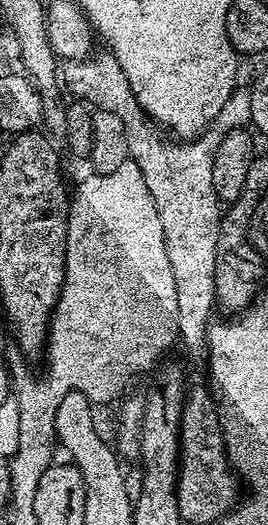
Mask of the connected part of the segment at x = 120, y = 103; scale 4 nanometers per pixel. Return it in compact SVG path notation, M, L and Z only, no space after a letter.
M98 53L84 62L65 62L63 86L68 93L69 90L73 93L74 99L98 110L113 112L119 116L119 120L123 120L130 159L139 164L139 172L143 172L143 180L147 180L155 208L159 208L159 220L163 224L163 236L167 244L167 260L171 260L175 292L179 296L177 334L194 368L204 371L209 365L209 317L217 306L215 252L223 217L222 203L218 201L215 188L212 187L212 161L225 134L250 125L250 91L245 88L234 89L233 95L223 104L219 116L205 133L192 140L170 140L162 127L135 100L131 84L127 84L127 76L123 76L123 68L119 68L112 53L104 53Z

